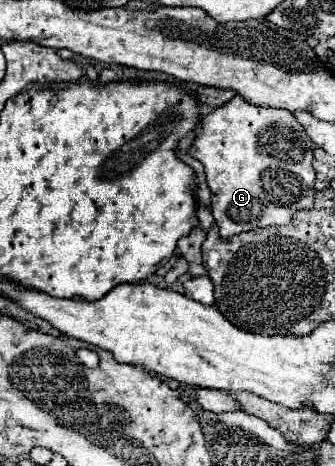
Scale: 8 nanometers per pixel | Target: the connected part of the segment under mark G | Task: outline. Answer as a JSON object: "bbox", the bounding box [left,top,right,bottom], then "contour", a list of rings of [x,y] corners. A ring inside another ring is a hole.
{"bbox":[188,95,314,239],"contour":[[[236,95],[204,117],[202,133],[188,153],[206,169],[214,221],[224,239],[258,227],[288,225],[298,211],[314,205],[312,141],[284,109],[252,105]]]}

